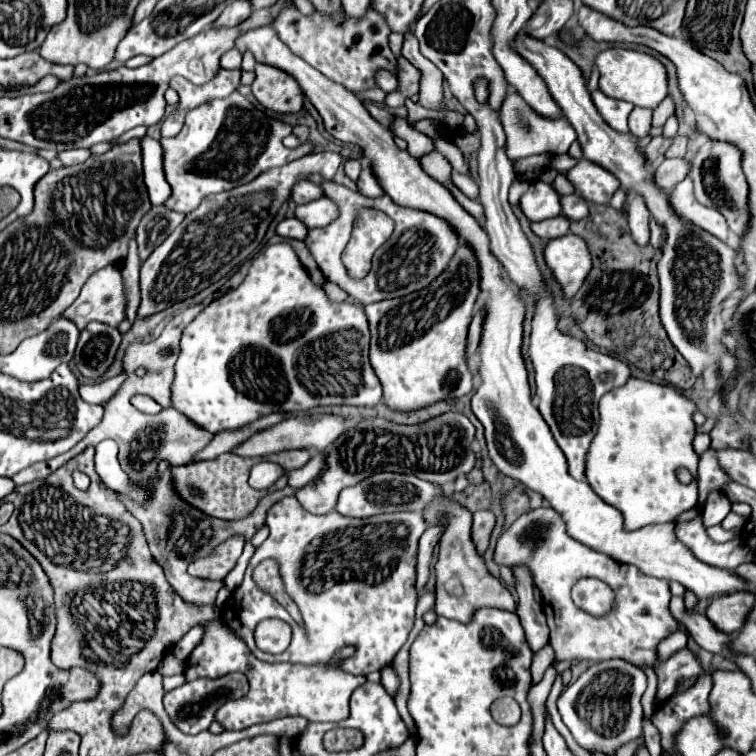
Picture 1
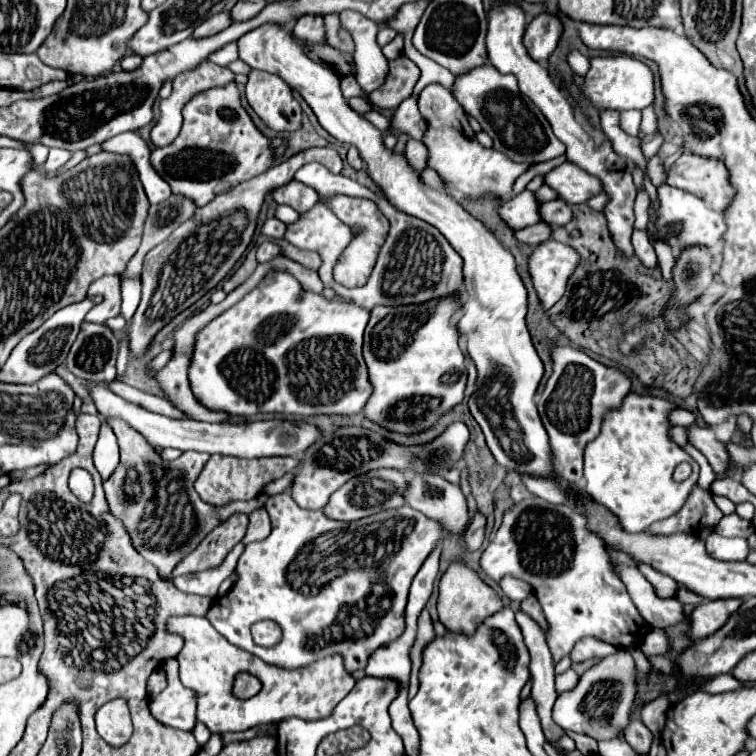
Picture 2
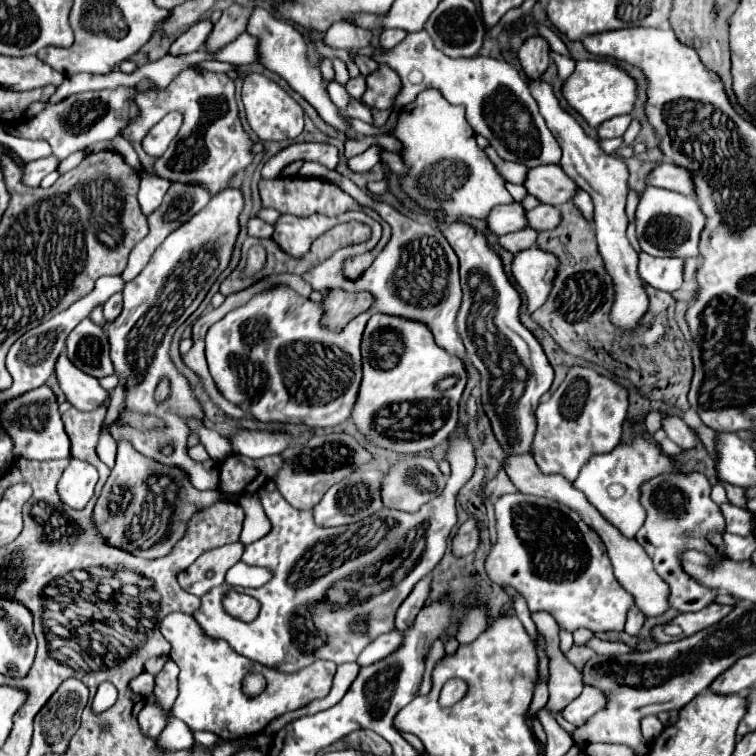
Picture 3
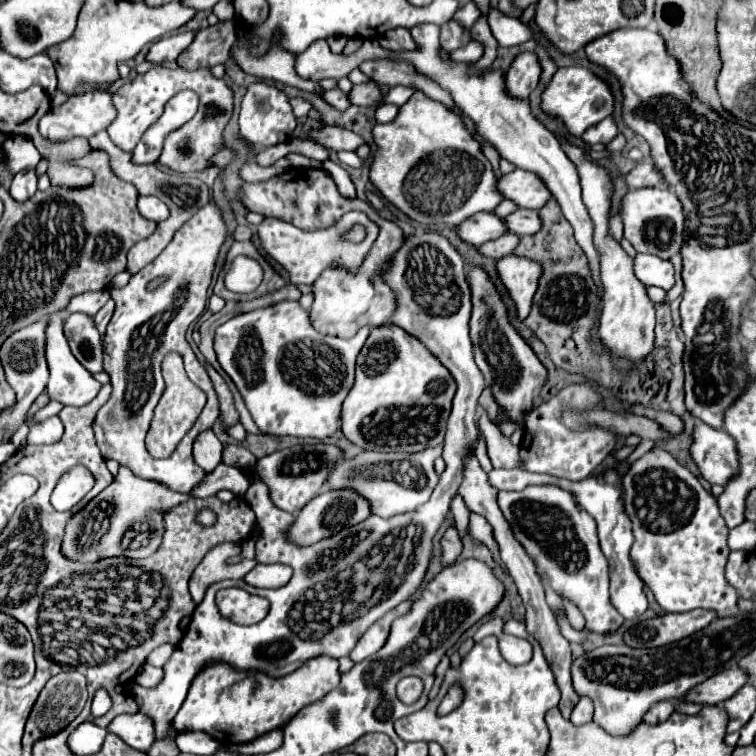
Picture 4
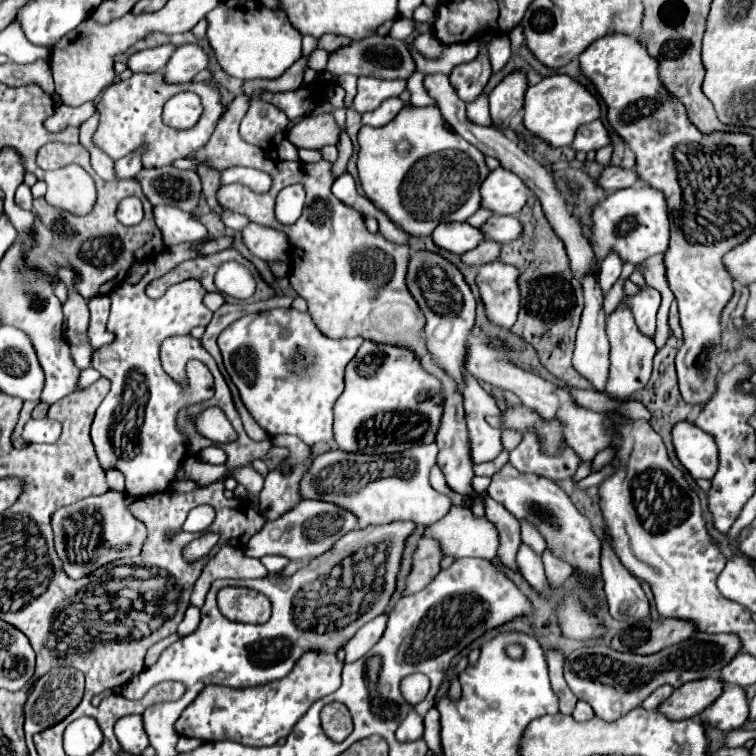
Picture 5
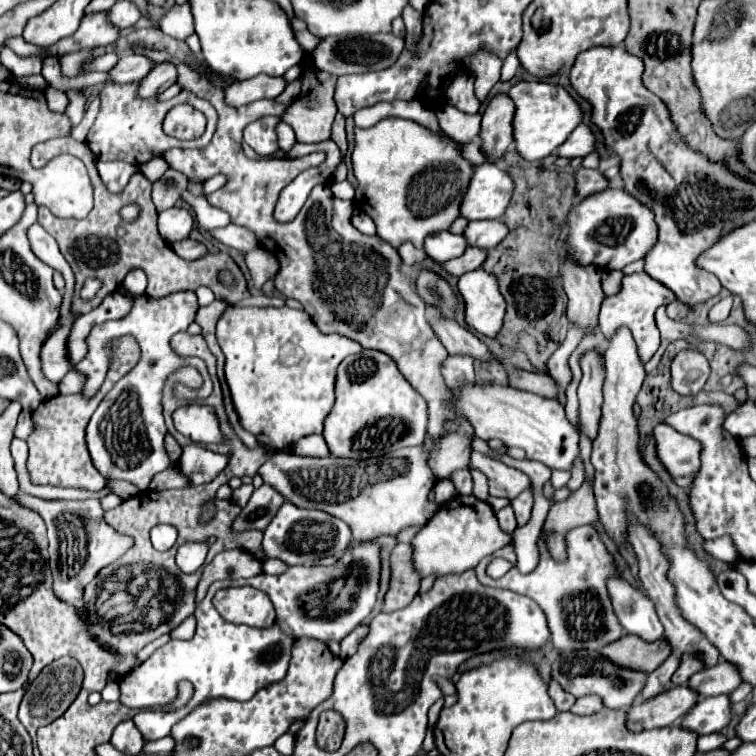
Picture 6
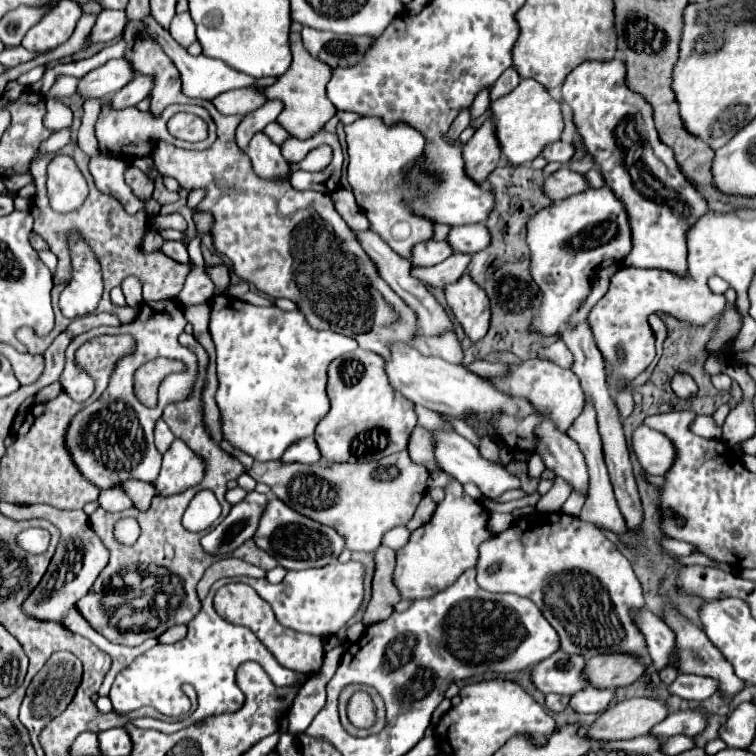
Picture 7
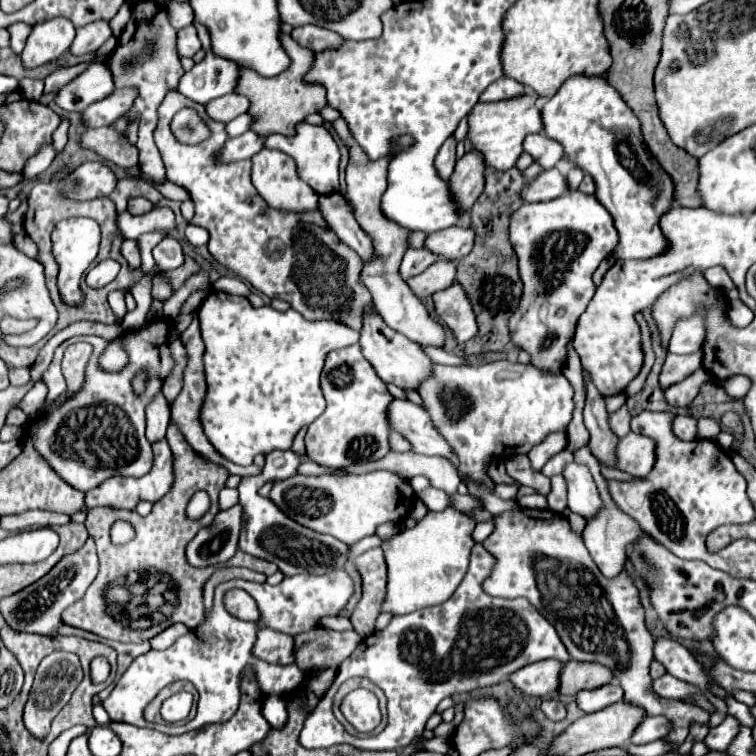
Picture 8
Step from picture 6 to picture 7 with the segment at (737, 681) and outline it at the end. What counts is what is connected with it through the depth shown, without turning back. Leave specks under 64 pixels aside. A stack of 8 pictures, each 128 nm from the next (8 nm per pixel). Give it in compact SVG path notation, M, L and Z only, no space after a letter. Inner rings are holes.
M680 674L670 686L668 690L680 698L686 700L696 700L702 702L706 698L710 698L714 692L718 692L720 684L712 678L704 678L704 676L694 676L694 674Z

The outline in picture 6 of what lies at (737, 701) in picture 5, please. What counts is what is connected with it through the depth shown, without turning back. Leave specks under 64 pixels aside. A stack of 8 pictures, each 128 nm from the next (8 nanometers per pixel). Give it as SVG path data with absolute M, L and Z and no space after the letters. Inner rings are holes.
M720 694L712 698L700 698L700 702L684 716L682 726L698 734L712 734L726 728L732 720L730 696Z

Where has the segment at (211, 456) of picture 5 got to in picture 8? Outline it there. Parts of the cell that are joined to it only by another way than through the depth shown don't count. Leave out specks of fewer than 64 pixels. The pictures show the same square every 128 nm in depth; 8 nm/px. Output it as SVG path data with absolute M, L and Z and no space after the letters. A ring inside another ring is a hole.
M160 440L156 444L152 444L154 448L154 466L152 470L142 476L142 478L124 478L124 476L114 476L108 478L106 482L102 482L100 486L92 488L86 492L86 506L94 508L94 506L110 506L114 510L126 508L126 510L134 510L138 500L148 500L148 502L156 502L160 500L164 494L168 494L168 490L172 488L172 452L166 440Z

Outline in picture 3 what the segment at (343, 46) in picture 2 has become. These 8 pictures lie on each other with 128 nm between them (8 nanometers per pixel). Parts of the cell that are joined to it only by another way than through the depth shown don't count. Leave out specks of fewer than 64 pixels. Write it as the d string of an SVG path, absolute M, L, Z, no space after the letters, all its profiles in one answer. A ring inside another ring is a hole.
M356 54L356 56L354 56L354 62L356 62L356 66L360 68L360 72L362 72L362 74L370 74L370 72L374 72L374 70L376 70L376 62L374 62L372 58L368 58L368 56Z

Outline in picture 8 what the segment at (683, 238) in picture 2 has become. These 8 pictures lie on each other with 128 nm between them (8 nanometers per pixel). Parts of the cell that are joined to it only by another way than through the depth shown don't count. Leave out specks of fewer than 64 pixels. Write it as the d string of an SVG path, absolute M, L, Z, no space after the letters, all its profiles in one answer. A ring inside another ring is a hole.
M576 190L556 200L524 204L522 208L518 208L510 220L510 242L518 254L520 278L524 282L520 308L510 318L512 342L532 356L534 366L550 372L560 372L566 362L566 342L572 338L576 322L580 314L586 310L596 290L592 274L618 244L618 230L614 226L614 218L608 214L602 202L598 202L594 194L584 194Z

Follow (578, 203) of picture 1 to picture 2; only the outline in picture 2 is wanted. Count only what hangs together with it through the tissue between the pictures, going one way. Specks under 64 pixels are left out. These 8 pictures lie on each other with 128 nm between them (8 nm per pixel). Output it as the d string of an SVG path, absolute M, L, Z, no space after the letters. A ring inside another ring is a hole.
M562 198L552 200L552 202L544 202L540 206L540 214L542 214L542 220L548 222L550 226L564 226L572 220L572 208Z

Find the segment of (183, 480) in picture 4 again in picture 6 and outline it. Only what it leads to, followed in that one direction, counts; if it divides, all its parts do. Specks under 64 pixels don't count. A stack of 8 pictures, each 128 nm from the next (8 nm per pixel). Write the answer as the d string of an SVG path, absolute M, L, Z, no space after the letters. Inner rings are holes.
M124 290L124 296L132 298L132 310L120 320L108 320L104 324L92 328L92 332L86 340L88 354L80 364L76 364L76 368L86 374L94 374L94 372L106 374L110 368L110 348L108 348L110 338L108 336L132 334L136 338L136 342L140 346L140 360L126 376L122 376L114 384L114 388L108 392L108 396L96 408L94 416L88 424L88 430L86 430L86 442L88 442L92 462L104 478L128 480L140 492L144 492L144 490L148 490L152 478L170 466L170 458L168 458L168 452L164 446L164 438L166 438L168 430L166 430L164 414L162 414L162 390L164 390L168 376L184 366L194 366L202 374L204 386L198 392L192 390L190 396L200 396L200 398L210 396L212 380L206 370L206 364L200 358L182 360L168 346L170 338L176 332L186 330L196 318L198 298L194 292L190 292L190 290L174 292L160 300L150 298L146 294L130 294L128 290Z

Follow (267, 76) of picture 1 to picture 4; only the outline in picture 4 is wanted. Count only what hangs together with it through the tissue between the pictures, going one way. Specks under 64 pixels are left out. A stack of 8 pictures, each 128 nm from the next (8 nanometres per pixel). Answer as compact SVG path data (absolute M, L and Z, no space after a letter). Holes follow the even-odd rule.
M254 82L248 86L246 96L242 100L242 110L240 110L240 134L250 140L254 146L274 146L280 142L288 142L296 130L296 116L292 112L288 96L278 90L276 86L268 86L264 82Z

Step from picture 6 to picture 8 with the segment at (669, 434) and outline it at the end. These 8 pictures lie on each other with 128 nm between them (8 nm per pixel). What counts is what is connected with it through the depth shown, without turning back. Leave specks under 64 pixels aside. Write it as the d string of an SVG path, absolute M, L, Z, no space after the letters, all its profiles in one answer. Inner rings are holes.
M630 432L618 442L616 456L620 470L642 478L656 464L656 442L644 434Z

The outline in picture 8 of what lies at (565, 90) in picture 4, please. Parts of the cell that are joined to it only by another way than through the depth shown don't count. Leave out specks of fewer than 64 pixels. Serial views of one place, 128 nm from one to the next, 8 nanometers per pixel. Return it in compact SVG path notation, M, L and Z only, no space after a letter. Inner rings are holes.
M522 94L508 100L498 102L478 102L468 118L470 130L468 138L472 140L472 148L480 150L484 154L484 160L488 166L496 170L510 170L516 166L518 158L524 154L524 138L528 134L540 134L542 122L540 122L540 108L538 108L538 94Z

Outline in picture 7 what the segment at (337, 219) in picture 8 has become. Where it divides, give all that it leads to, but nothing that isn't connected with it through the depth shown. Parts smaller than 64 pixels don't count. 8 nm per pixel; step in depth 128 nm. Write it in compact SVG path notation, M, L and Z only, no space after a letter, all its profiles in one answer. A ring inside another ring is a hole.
M356 232L356 236L358 236L362 248L364 248L364 250L370 254L370 258L376 262L380 276L390 284L390 288L392 288L404 302L408 302L408 306L410 306L412 310L416 310L418 322L420 322L420 330L422 330L424 334L436 336L436 334L444 334L444 332L448 332L448 330L454 332L454 324L452 324L450 316L446 314L446 310L438 304L438 300L426 290L426 286L424 286L418 278L412 278L412 274L410 274L410 266L412 266L410 260L402 258L400 254L396 254L388 244L382 242L382 238L376 236L374 232Z

